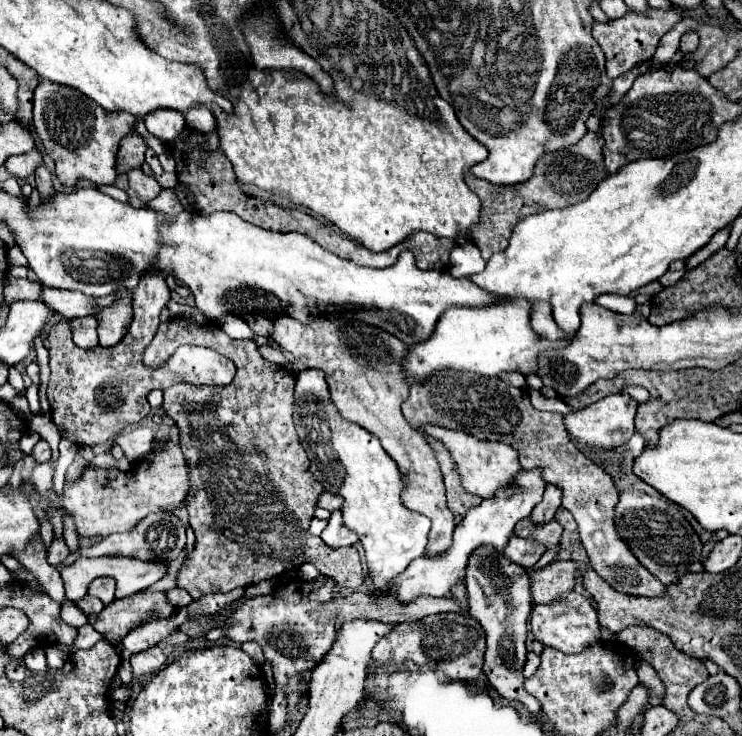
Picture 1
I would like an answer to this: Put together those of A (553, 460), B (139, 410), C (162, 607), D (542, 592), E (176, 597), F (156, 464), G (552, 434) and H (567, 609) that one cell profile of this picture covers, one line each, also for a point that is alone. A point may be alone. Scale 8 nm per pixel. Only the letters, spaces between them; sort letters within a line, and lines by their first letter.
A G
B
C
D
E
F
H

